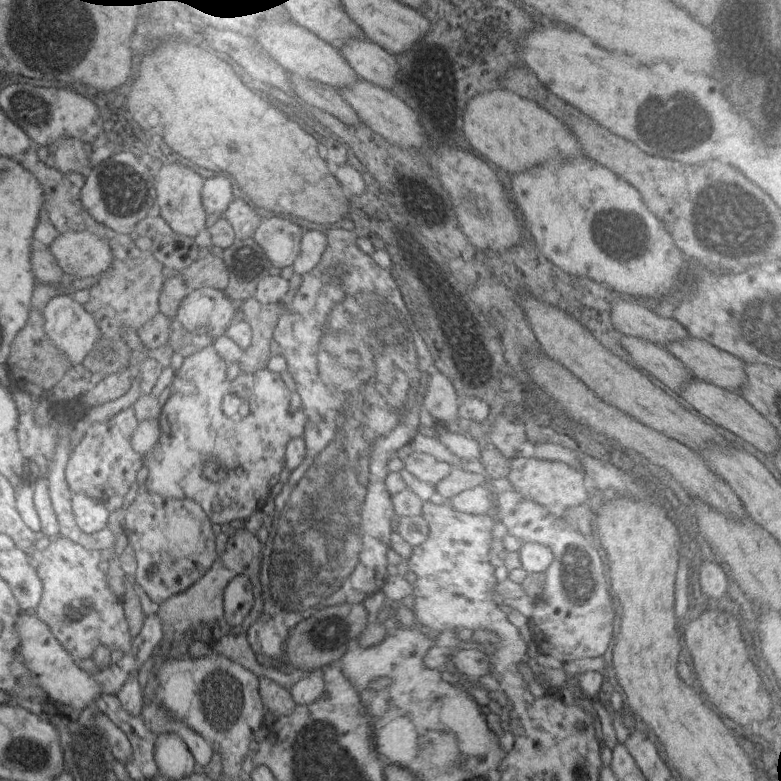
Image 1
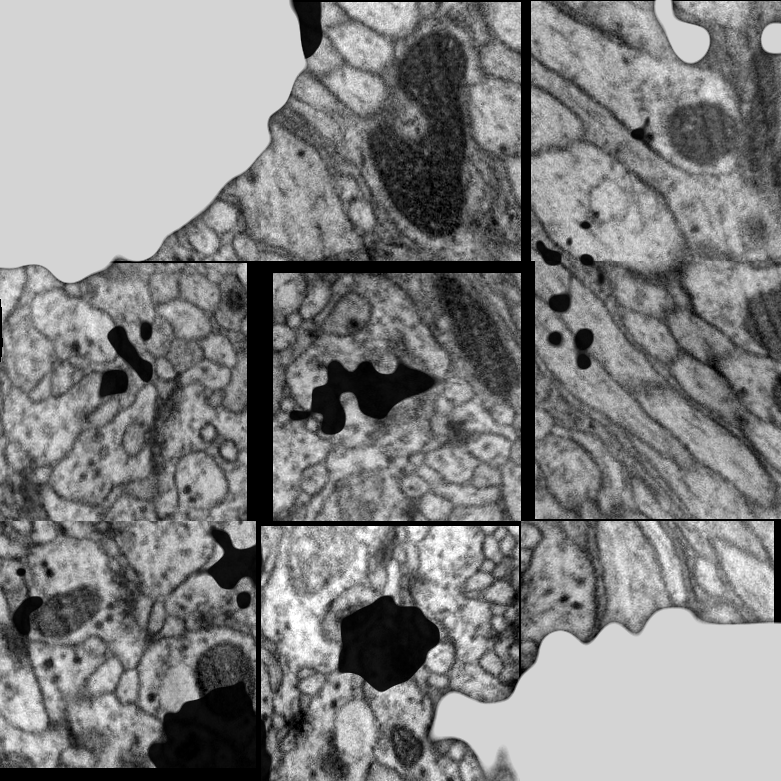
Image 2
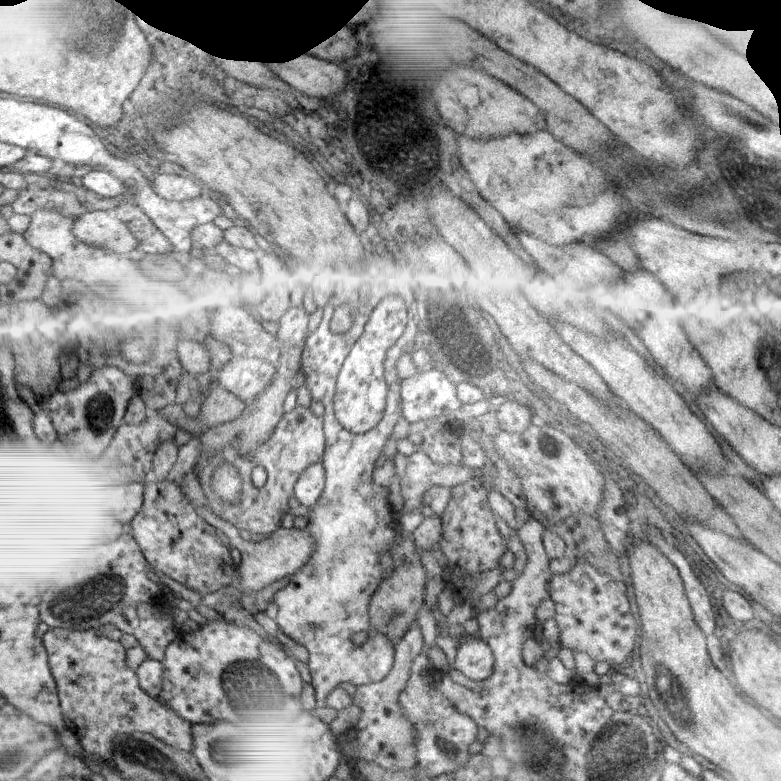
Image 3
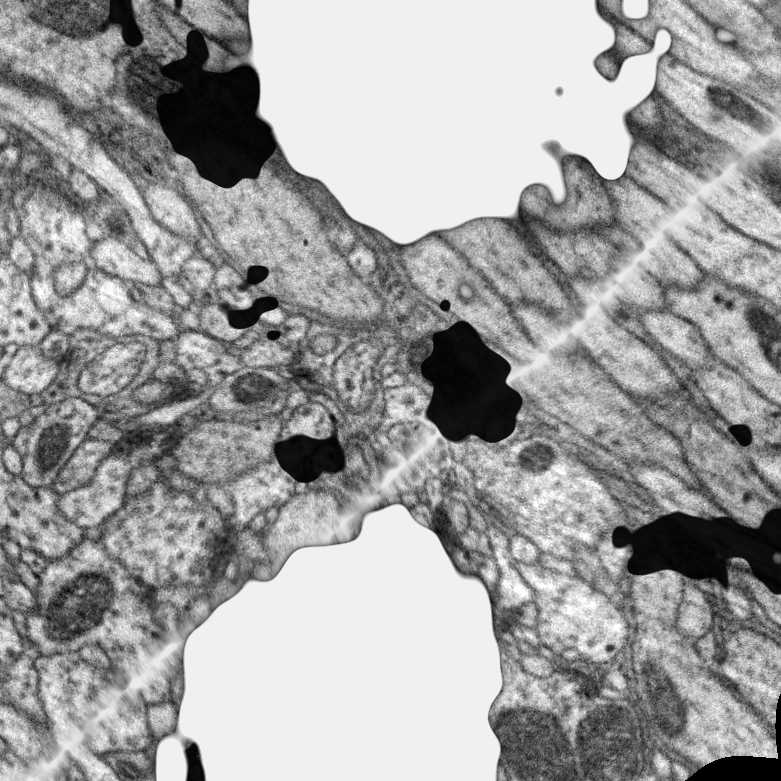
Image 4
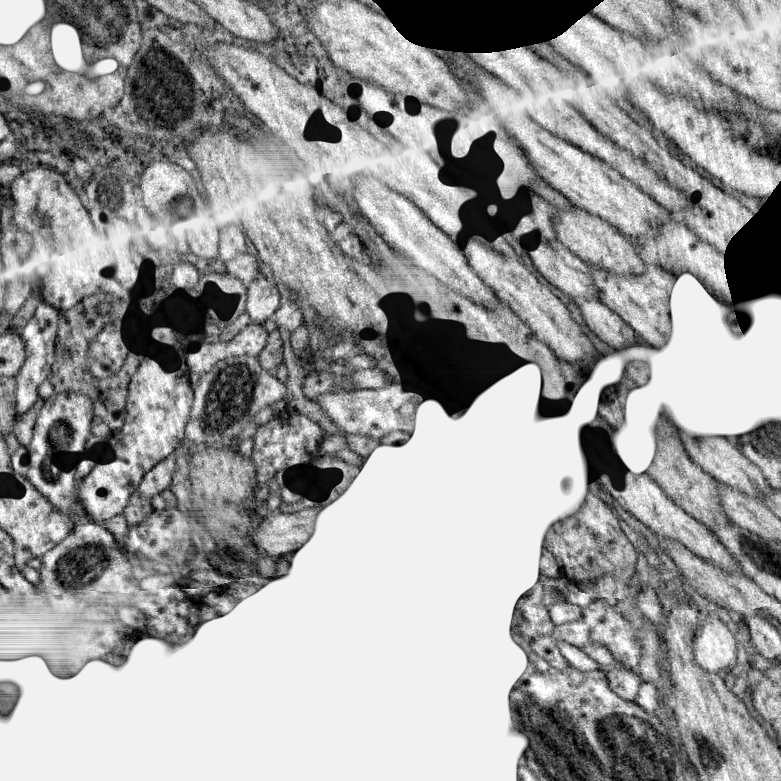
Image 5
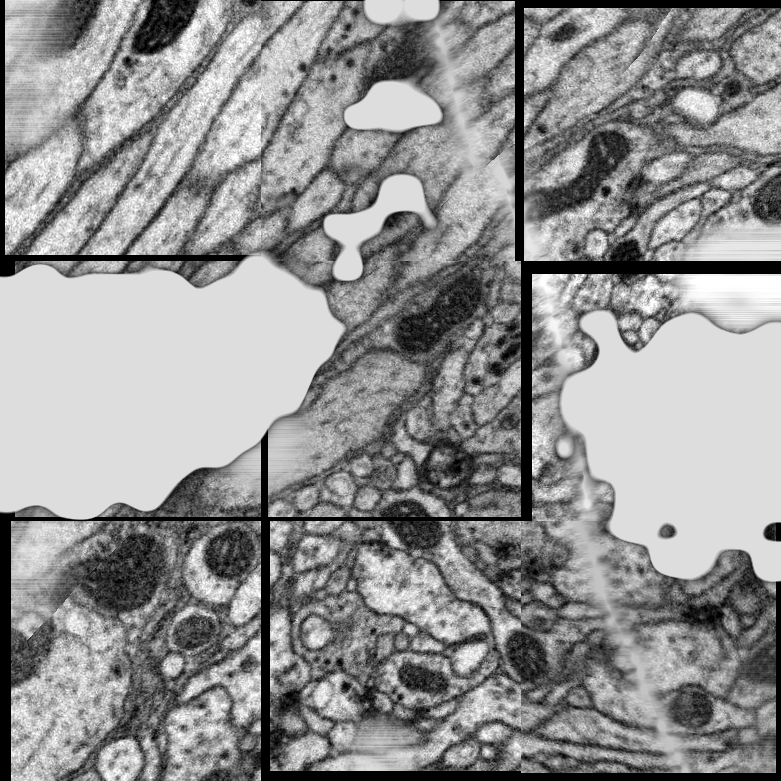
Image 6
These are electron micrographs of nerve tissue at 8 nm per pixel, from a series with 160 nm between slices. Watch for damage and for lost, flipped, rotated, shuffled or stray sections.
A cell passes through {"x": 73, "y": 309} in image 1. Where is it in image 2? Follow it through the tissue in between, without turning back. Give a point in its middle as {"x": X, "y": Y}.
{"x": 75, "y": 327}

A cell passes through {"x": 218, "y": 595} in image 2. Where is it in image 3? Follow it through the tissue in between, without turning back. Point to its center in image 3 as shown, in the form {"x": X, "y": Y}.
{"x": 261, "y": 564}

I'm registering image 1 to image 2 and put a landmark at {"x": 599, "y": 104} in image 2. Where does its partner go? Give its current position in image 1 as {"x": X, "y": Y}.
{"x": 565, "y": 100}

